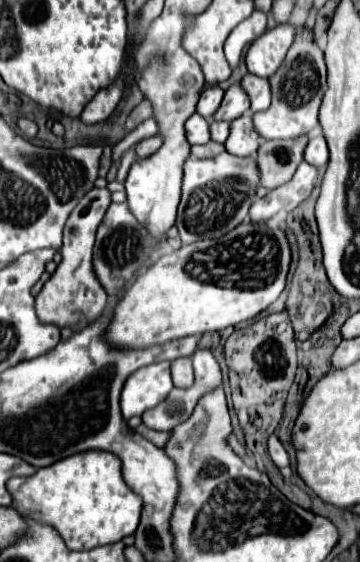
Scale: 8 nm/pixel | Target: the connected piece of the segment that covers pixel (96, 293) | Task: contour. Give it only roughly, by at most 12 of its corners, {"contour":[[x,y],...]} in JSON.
{"contour":[[110,191],[66,219],[62,261],[36,297],[42,321],[78,331],[108,295],[92,271]]}

